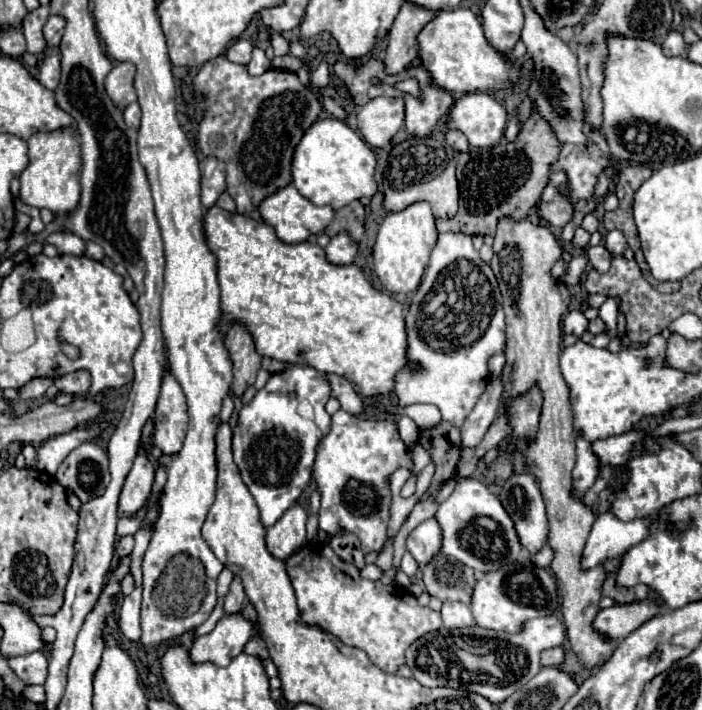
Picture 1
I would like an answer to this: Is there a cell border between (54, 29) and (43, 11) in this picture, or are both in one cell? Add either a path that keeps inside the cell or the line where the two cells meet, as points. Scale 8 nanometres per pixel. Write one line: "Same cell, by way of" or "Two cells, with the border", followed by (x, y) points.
Two cells, with the border (49, 50), (49, 46), (47, 45), (47, 42), (45, 41), (43, 35), (43, 29), (45, 23), (48, 21), (48, 18), (51, 15)

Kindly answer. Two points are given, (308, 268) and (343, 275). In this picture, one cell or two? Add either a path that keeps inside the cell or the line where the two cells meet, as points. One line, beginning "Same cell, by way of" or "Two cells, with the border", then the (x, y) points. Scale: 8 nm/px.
Same cell, by way of (326, 268)

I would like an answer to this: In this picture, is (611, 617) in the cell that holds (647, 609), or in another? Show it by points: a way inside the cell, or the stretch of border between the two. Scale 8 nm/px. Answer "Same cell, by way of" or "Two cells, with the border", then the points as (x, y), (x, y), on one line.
Same cell, by way of (629, 617)

